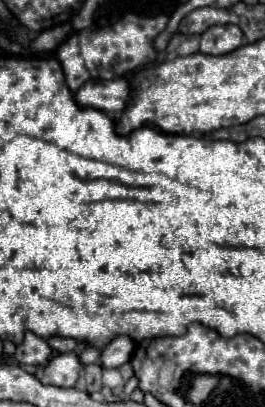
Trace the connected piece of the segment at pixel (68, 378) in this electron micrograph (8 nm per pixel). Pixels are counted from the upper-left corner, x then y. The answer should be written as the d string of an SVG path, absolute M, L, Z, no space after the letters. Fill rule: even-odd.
M59 354L59 356L53 356L43 368L41 382L53 384L59 388L73 388L77 384L79 372L81 372L81 364L77 354Z

